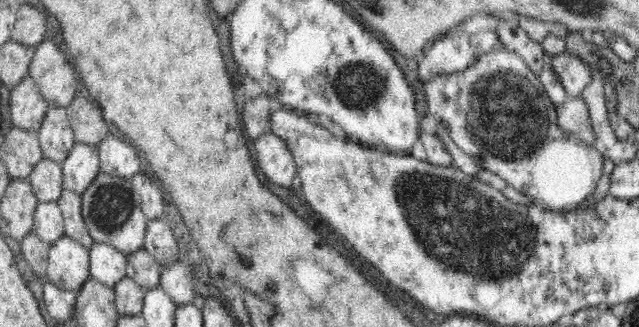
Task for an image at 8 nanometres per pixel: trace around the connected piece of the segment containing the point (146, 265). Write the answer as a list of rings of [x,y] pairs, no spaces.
[[[143,247],[127,255],[126,276],[144,290],[151,289],[160,285],[163,266]]]

